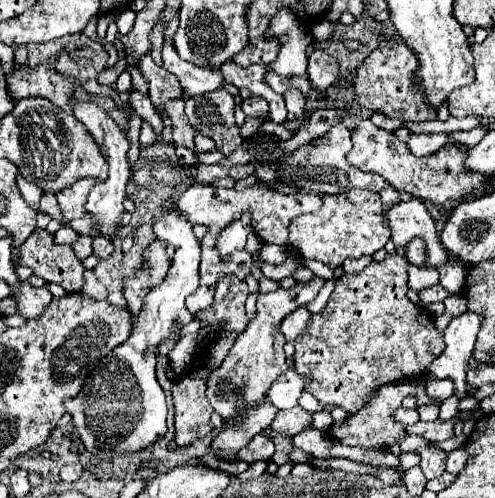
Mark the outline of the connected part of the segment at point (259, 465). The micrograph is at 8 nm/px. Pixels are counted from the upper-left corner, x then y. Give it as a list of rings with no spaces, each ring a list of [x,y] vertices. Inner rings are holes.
[[[260,460],[252,463],[246,471],[238,474],[237,478],[240,481],[244,482],[258,478],[259,476],[263,475],[267,469],[267,463],[268,463],[267,461],[266,463],[264,461],[265,460]]]

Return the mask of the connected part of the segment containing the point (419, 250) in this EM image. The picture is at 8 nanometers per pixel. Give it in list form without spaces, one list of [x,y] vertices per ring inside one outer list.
[[[412,240],[408,246],[406,246],[406,258],[416,264],[416,266],[424,266],[424,260],[426,260],[426,252],[424,252],[424,242],[422,240]]]

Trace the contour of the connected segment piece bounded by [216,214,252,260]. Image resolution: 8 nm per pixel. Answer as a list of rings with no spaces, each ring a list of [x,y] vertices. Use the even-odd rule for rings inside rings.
[[[244,214],[240,220],[230,222],[216,238],[216,248],[220,252],[222,260],[228,260],[232,252],[236,250],[244,250],[246,246],[246,238],[252,232],[250,226],[250,214]]]

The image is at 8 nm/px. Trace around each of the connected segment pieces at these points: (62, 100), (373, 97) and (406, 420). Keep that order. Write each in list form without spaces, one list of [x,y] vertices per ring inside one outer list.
[[[12,66],[6,70],[6,82],[10,96],[14,100],[28,96],[44,96],[56,106],[66,106],[74,92],[72,78],[58,74],[52,66],[38,66],[38,68]]]
[[[382,42],[358,68],[356,72],[356,102],[372,112],[384,112],[392,118],[422,122],[422,120],[436,120],[436,110],[425,104],[425,96],[414,81],[414,74],[419,66],[416,56],[404,42]]]
[[[394,410],[392,412],[392,418],[400,424],[416,424],[420,418],[418,418],[418,410]]]

